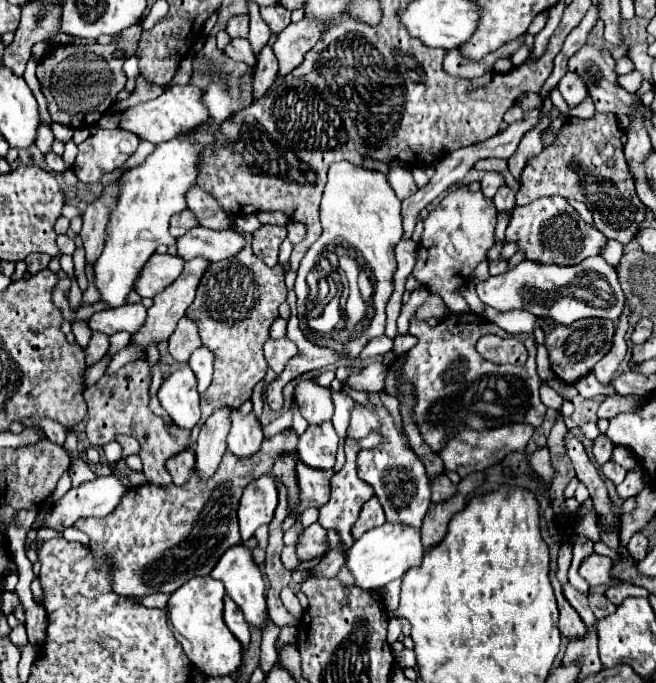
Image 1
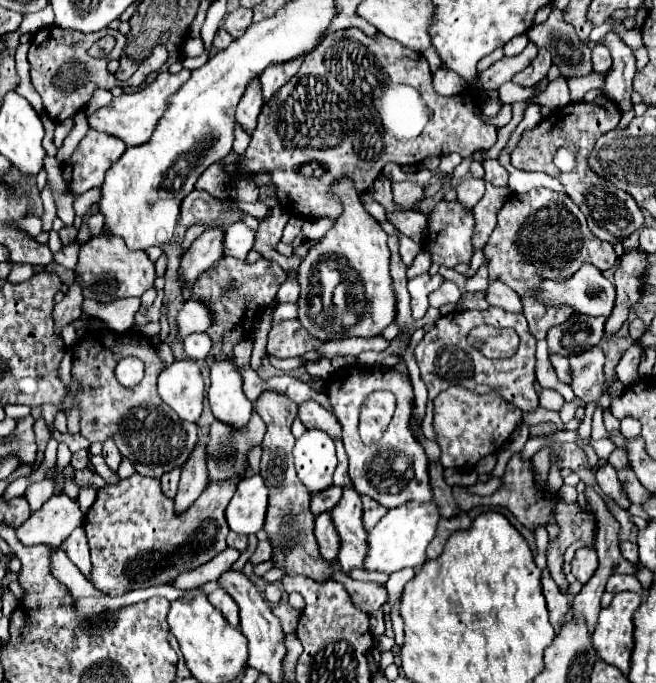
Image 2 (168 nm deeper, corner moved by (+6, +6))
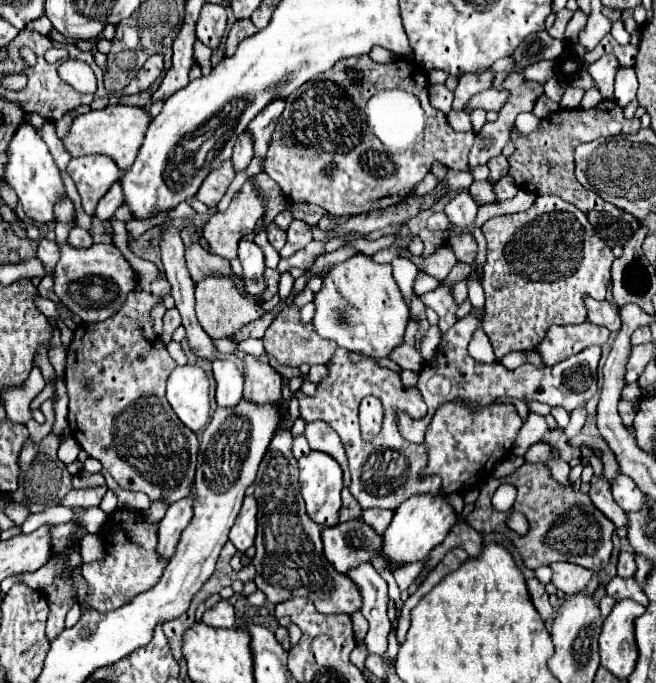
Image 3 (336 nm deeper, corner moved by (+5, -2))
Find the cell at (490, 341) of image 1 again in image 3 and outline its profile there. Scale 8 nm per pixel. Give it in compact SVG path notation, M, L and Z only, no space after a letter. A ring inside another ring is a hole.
M556 195L536 197L530 209L512 215L492 217L482 225L482 231L488 241L488 259L482 279L482 287L486 293L484 331L494 347L494 355L498 361L512 351L538 347L552 325L584 323L588 319L582 303L584 293L592 295L598 301L606 299L610 265L614 261L612 249L594 235L594 229L586 215L564 199Z

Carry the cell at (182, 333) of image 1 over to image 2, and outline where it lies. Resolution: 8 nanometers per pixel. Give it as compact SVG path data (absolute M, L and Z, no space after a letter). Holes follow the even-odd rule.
M189 299L179 311L177 321L179 321L179 333L183 337L195 331L207 331L213 325L209 307L205 307L205 303L201 303L199 299Z

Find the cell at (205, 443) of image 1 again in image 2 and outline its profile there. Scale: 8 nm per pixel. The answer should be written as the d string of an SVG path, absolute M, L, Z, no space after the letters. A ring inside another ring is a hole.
M197 445L185 467L181 469L181 481L175 495L175 509L181 515L189 505L195 503L195 499L201 495L201 491L207 487L207 467L205 467L205 447Z

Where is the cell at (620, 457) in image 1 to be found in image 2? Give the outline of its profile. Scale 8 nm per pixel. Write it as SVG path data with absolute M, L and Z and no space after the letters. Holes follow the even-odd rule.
M591 439L589 445L595 449L597 457L601 457L601 459L607 459L607 455L615 449L615 445L613 445L609 439L601 439L601 441L593 441L593 439Z

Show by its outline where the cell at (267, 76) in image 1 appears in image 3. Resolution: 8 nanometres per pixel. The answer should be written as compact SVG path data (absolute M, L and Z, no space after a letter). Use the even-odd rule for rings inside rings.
M246 129L242 135L238 135L238 141L234 145L232 163L234 163L236 171L242 171L242 169L246 169L250 165L250 161L254 157L252 147L254 147L254 139L252 139L252 133Z

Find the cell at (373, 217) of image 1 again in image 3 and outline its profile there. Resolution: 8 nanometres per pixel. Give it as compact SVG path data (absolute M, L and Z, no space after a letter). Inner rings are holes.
M356 253L354 257L334 265L322 279L322 289L314 295L316 313L312 319L314 331L336 341L350 351L362 351L370 357L386 357L404 337L410 311L392 277L390 263L380 265L370 255Z

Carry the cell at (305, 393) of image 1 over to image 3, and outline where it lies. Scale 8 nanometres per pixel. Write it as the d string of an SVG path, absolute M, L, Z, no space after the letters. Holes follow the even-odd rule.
M314 421L314 423L306 423L304 435L308 439L308 445L314 451L324 451L328 455L332 455L342 471L344 471L344 487L350 485L350 471L348 471L348 459L346 459L346 451L342 441L338 439L338 433L334 433L334 429L328 423L322 421Z

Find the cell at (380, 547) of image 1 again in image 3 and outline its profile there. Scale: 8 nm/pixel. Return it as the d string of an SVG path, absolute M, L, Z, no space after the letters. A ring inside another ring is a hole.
M442 493L440 495L416 495L414 499L402 503L402 507L394 511L392 523L382 533L382 541L384 541L382 553L400 567L418 563L424 557L428 557L428 553L438 543L442 543L442 539L454 525L454 519L456 519L456 513Z

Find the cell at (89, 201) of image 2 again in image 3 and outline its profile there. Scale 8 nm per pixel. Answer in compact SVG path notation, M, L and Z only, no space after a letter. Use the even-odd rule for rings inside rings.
M116 181L116 183L108 189L108 193L98 201L94 215L96 215L98 219L110 219L112 213L114 213L120 205L122 205L122 187L120 187L120 183Z

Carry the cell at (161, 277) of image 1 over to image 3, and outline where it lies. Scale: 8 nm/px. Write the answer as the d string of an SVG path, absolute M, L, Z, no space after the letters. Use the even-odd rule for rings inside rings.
M64 243L60 249L62 257L54 269L56 275L54 293L58 295L58 299L64 305L68 305L84 323L104 321L110 319L114 313L118 313L128 293L132 293L134 287L138 285L136 271L124 259L120 249L112 243L108 245L98 243L88 249L74 249L68 243Z

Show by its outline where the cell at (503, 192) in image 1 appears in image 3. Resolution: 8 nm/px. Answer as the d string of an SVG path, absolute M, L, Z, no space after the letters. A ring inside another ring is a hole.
M498 155L488 161L488 169L490 169L490 183L496 183L500 177L508 173L508 159L504 155Z

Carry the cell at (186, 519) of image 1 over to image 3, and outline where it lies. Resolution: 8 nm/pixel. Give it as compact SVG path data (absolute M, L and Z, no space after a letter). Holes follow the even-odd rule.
M118 507L112 515L108 515L106 523L102 525L102 539L106 557L94 563L86 563L82 567L82 575L86 575L86 581L90 585L90 593L86 599L86 605L90 605L96 611L114 611L130 599L134 599L138 593L148 591L158 583L162 577L162 571L170 563L168 559L162 559L156 551L158 545L158 525L146 521L144 513L136 509L122 509Z

